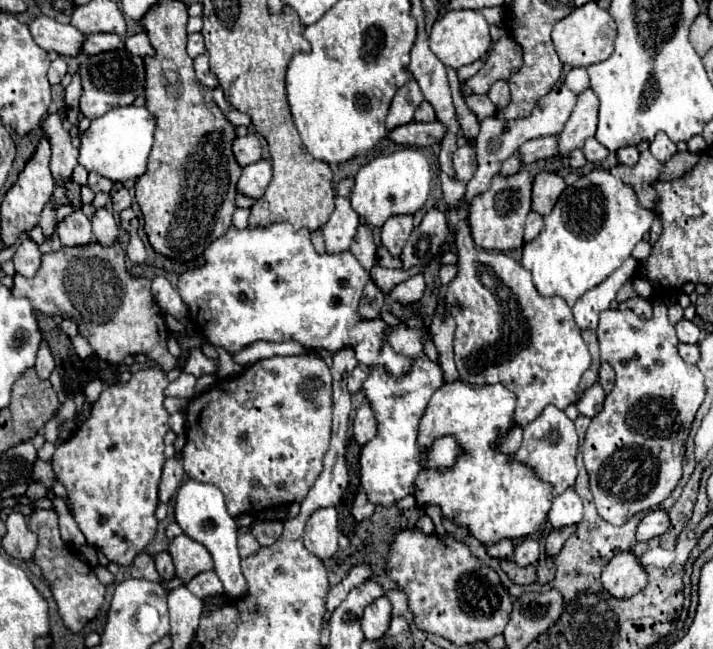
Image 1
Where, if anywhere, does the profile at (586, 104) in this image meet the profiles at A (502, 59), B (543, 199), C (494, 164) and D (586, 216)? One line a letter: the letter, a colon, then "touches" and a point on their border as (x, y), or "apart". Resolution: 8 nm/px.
A: apart
B: apart
C: touches (569, 115)
D: apart

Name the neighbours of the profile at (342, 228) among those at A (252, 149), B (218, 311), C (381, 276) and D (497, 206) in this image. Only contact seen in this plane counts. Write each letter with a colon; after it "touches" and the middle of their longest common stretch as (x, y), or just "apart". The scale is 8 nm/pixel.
A: apart
B: touches (336, 252)
C: apart
D: apart

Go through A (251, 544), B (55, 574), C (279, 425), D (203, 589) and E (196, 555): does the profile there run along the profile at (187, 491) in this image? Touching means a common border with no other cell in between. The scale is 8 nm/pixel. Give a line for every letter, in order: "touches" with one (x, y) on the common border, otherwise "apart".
A: touches (237, 546)
B: apart
C: touches (219, 490)
D: touches (219, 580)
E: touches (203, 546)

